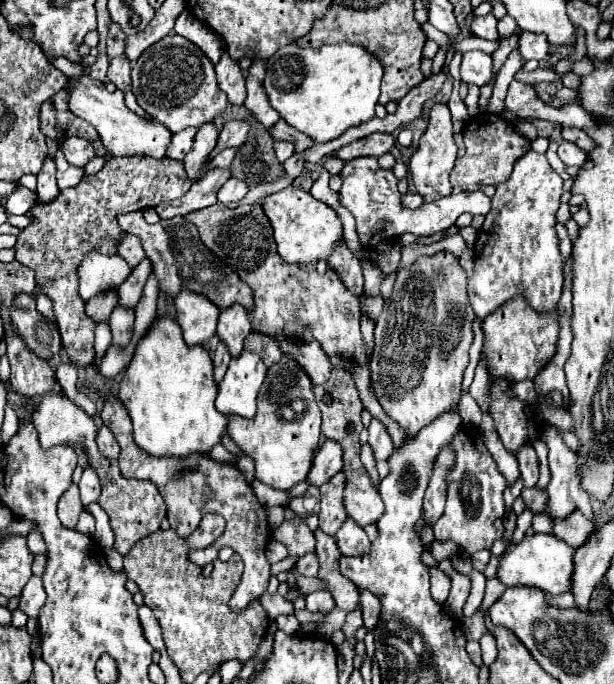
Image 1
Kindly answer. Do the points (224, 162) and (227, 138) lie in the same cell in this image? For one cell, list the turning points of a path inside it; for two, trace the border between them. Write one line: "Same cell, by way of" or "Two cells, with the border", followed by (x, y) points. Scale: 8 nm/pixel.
Two cells, with the border (211, 160), (221, 150), (224, 150), (225, 148), (241, 147)

